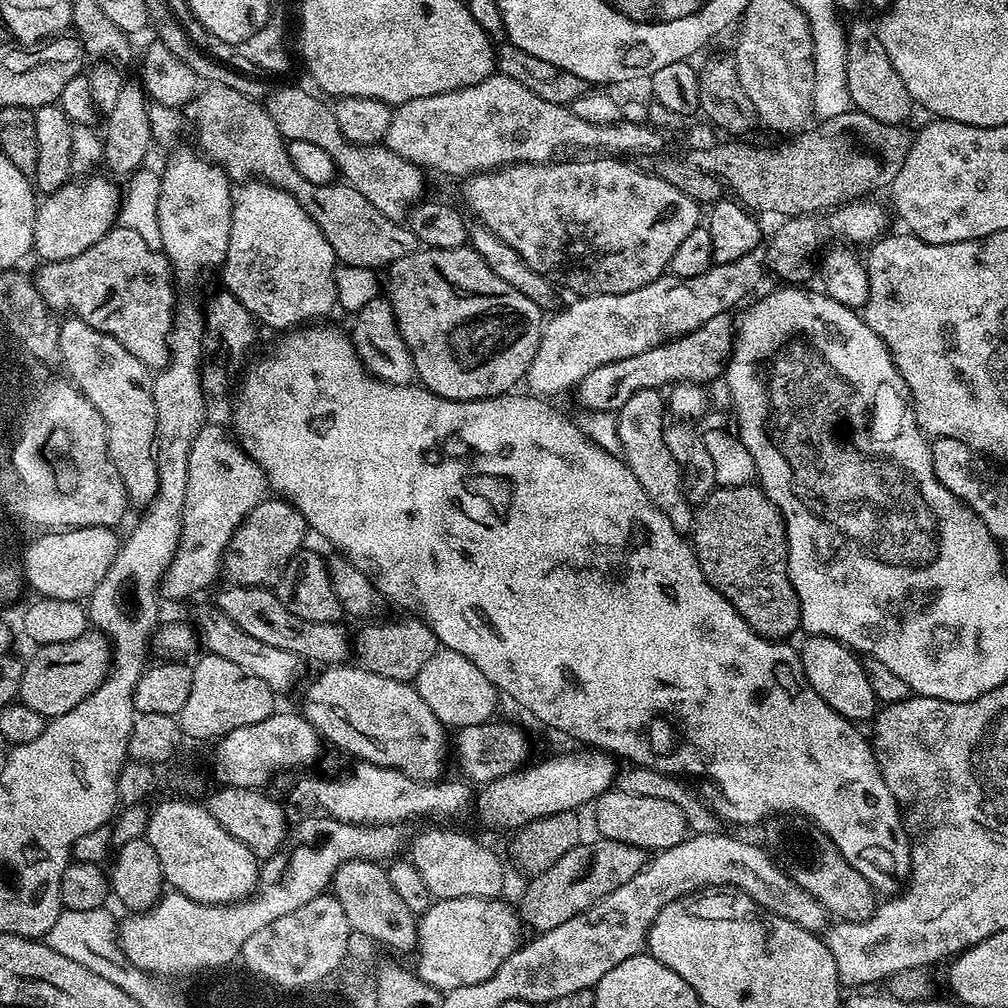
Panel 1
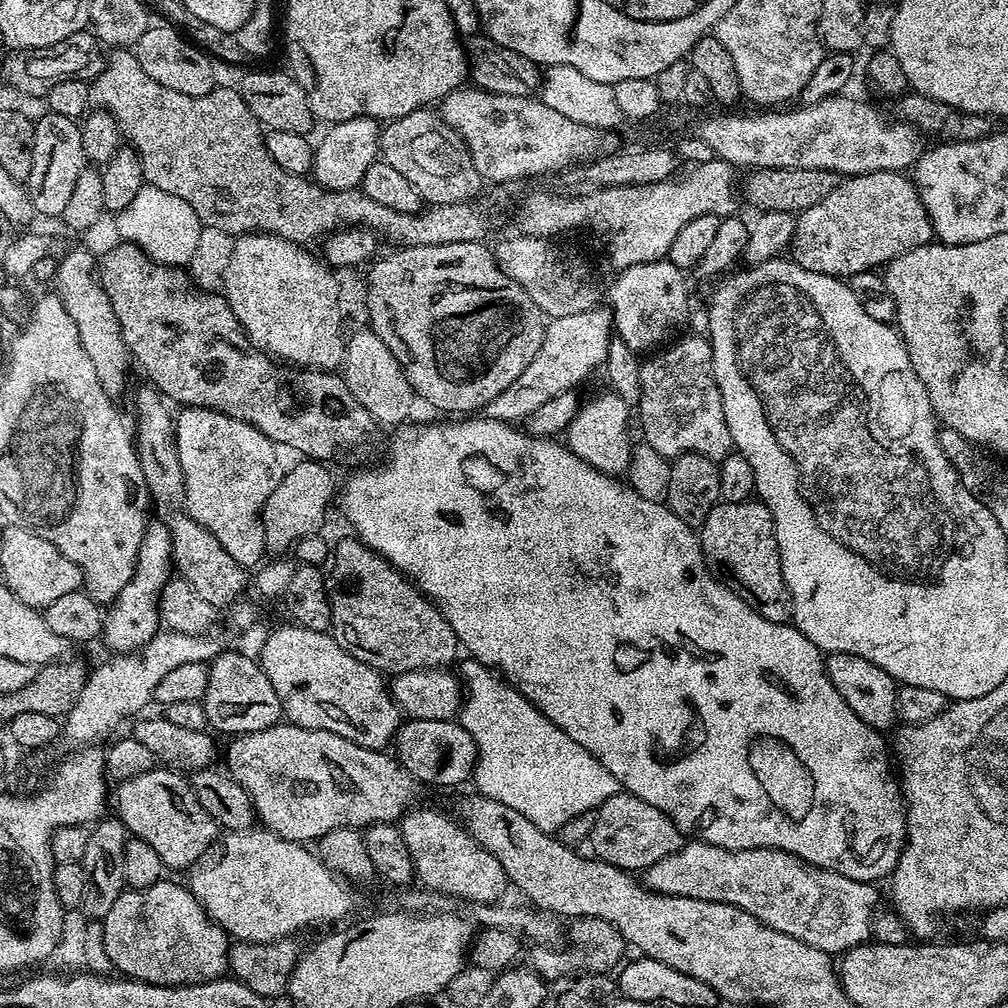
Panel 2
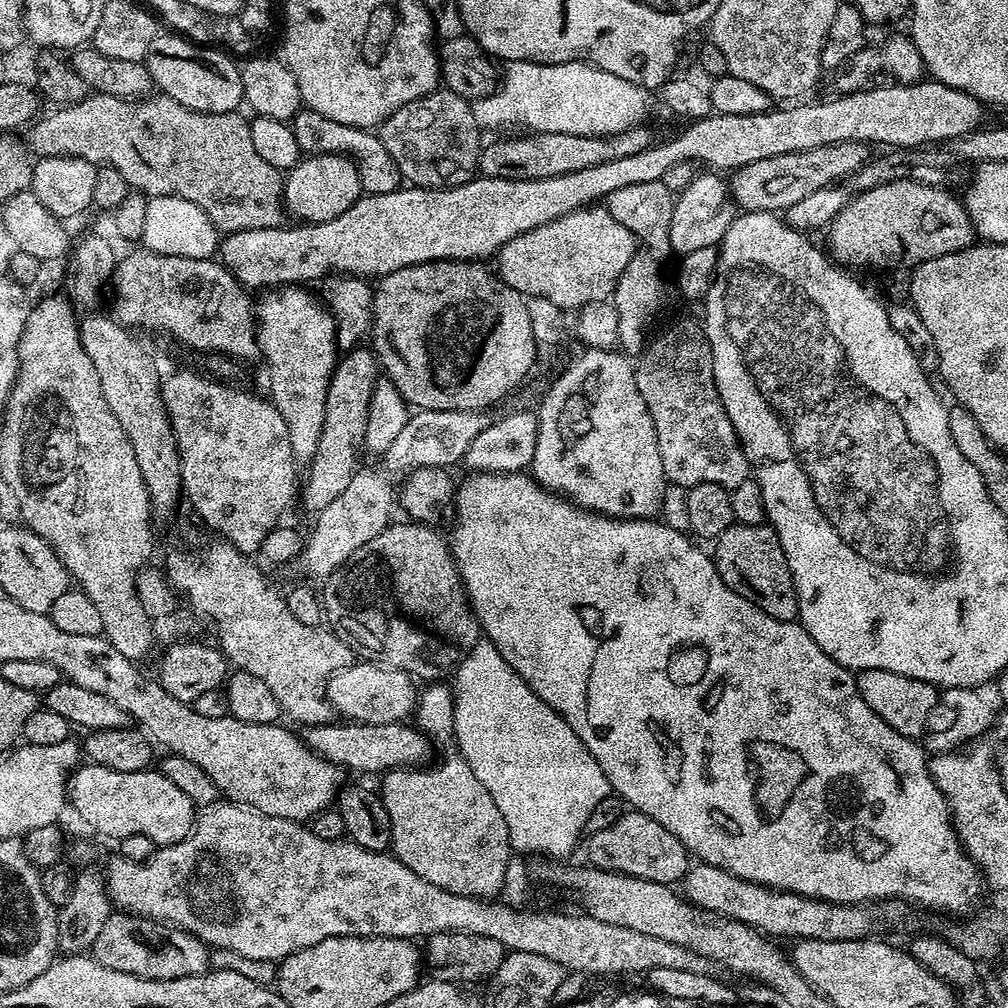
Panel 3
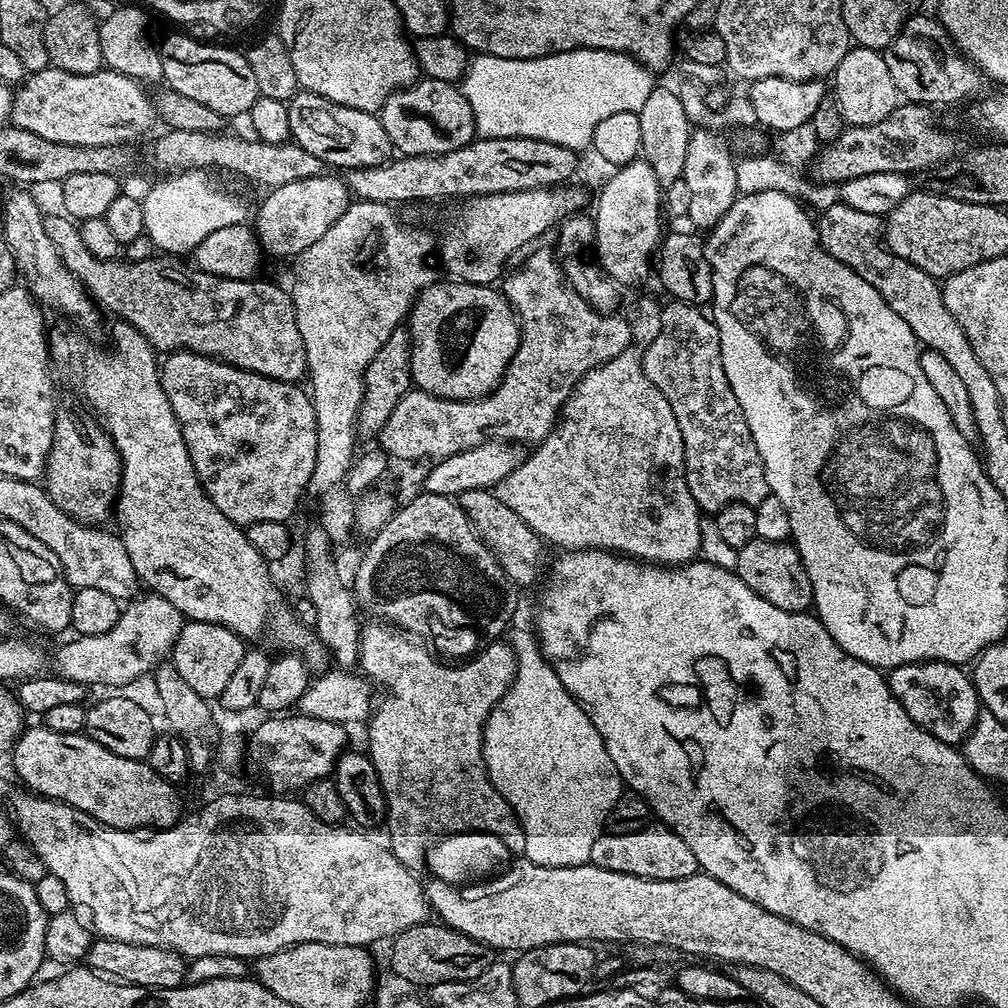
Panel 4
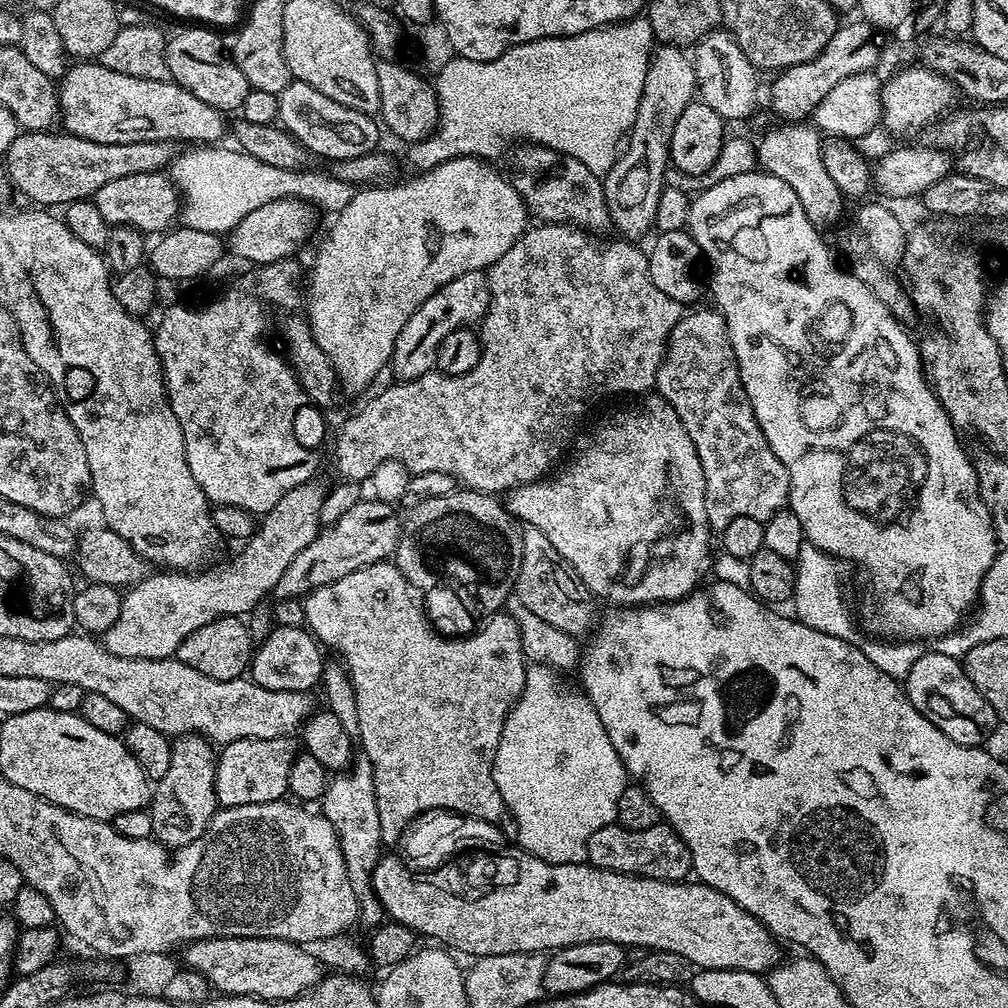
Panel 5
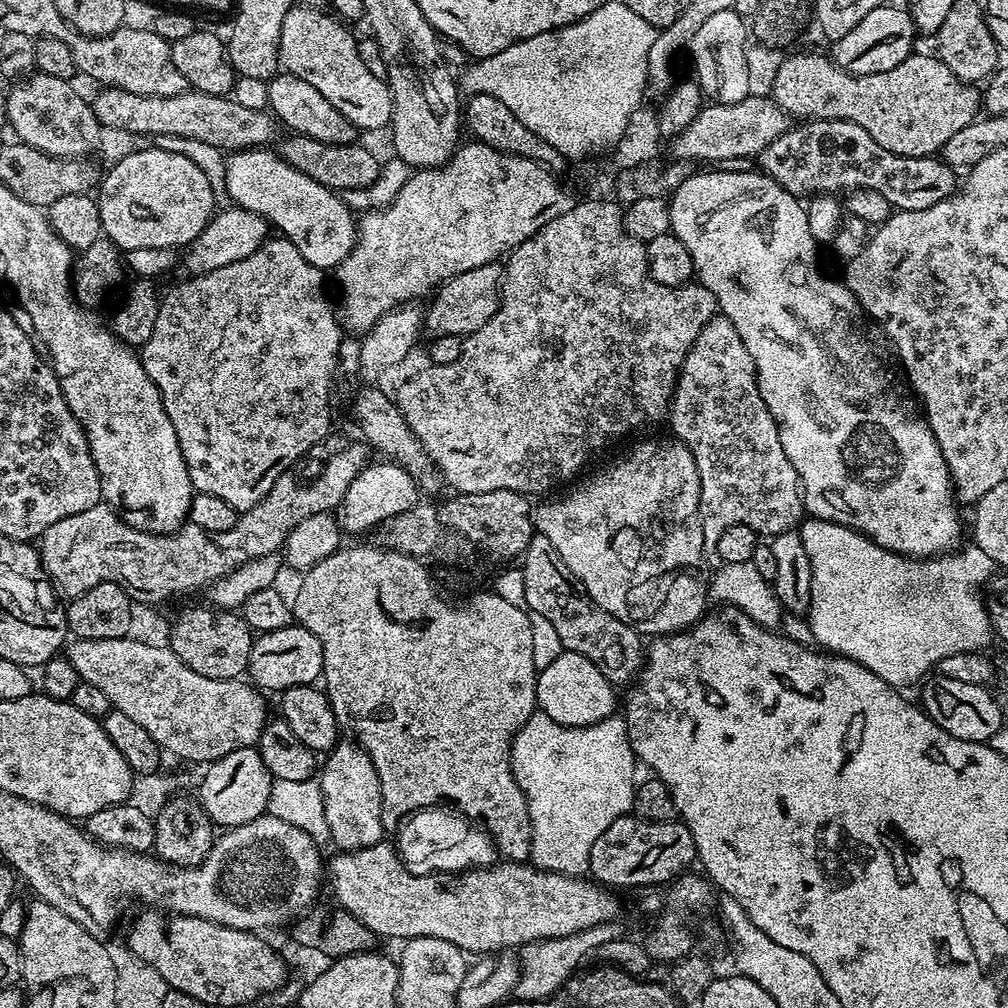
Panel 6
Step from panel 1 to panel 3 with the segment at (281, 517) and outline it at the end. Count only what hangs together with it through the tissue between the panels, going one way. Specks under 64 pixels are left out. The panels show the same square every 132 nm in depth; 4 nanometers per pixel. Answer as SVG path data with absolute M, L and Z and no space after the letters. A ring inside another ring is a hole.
M357 346L339 357L326 394L324 432L318 442L317 453L311 464L307 465L308 477L302 480L304 504L312 514L331 509L334 498L338 498L338 494L350 486L350 478L358 471L356 447L361 447L364 438L366 414L377 379L378 361L371 347Z

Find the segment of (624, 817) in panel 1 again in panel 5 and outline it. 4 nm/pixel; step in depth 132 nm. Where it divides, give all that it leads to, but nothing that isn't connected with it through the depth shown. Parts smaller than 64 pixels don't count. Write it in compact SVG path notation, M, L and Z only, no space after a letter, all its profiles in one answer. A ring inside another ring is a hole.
M659 822L649 829L626 829L619 823L594 830L588 843L587 863L595 868L621 872L627 876L645 876L651 880L684 882L692 872L692 859L686 842L667 823Z

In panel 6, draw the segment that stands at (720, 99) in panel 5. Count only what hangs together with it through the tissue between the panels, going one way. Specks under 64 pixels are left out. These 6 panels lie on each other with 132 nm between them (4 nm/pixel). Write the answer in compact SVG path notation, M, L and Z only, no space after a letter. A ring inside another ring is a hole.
M728 9L718 11L713 17L706 18L688 43L697 84L715 103L736 103L748 96L747 47L746 42L742 40L744 34L741 30L744 22L738 13L737 9Z

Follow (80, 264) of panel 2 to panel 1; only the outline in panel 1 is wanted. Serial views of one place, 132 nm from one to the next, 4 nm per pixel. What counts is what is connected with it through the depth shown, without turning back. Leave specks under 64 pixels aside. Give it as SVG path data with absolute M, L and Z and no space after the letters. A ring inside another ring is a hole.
M70 316L63 319L59 327L58 351L69 372L67 375L102 416L107 453L122 478L129 501L133 505L147 506L158 488L157 462L153 456L157 412L154 410L151 373L116 338L94 330L88 323Z

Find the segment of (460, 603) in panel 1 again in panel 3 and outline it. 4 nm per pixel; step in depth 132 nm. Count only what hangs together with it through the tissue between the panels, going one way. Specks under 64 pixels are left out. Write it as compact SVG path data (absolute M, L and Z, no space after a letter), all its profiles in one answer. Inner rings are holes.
M472 472L469 477L469 480L464 480L461 484L459 481L454 492L456 521L452 524L450 547L453 562L463 580L472 614L480 624L481 633L492 641L492 645L500 651L504 661L532 687L534 694L538 694L538 698L542 698L542 702L546 702L571 726L574 734L578 734L578 738L582 738L586 750L590 750L590 754L594 754L596 766L606 774L609 789L618 794L620 800L624 801L631 809L652 816L654 822L666 826L666 830L670 830L670 834L674 834L674 838L678 838L678 842L682 842L682 846L686 846L689 853L697 861L724 868L730 874L743 880L752 880L767 888L777 888L779 892L813 896L815 900L828 900L831 904L863 904L907 898L913 905L916 903L921 904L924 908L932 908L935 904L941 904L942 907L949 908L952 912L960 912L963 908L971 906L972 899L980 892L980 884L982 888L982 876L972 864L968 853L964 851L964 845L958 841L955 827L950 826L948 799L942 794L942 790L938 790L934 778L928 772L929 757L926 755L925 749L921 745L920 749L916 745L919 743L913 737L898 734L898 730L894 730L894 726L882 722L882 718L878 718L878 714L874 714L874 710L870 710L870 706L866 706L862 694L858 694L855 675L836 662L834 658L830 658L830 654L823 652L818 646L818 642L814 638L810 638L810 634L803 624L791 620L770 618L770 614L766 614L761 608L754 606L746 598L742 598L739 593L730 590L718 574L715 559L709 553L707 556L699 548L701 545L689 539L683 531L672 529L659 519L619 520L616 516L601 516L600 513L581 508L579 504L574 504L571 500L557 493L549 492L548 489L536 483L531 475L524 472L509 472L507 474Z

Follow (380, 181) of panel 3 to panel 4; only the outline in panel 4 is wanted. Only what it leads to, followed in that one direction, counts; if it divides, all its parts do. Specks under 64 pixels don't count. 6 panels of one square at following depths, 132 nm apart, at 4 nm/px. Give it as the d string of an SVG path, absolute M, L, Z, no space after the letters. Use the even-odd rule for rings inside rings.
M297 91L287 101L290 114L290 130L292 140L309 154L314 154L325 166L332 164L341 170L362 167L378 167L393 159L394 149L390 142L390 134L382 126L379 115L366 110L354 110L350 106L342 106L330 102L313 92Z

